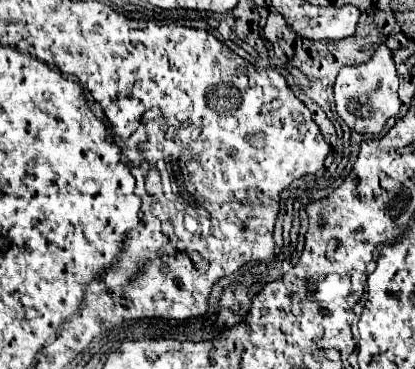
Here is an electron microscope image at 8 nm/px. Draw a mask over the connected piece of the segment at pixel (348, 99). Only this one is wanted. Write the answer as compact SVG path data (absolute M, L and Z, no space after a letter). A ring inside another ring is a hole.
M378 45L370 61L354 67L342 67L334 85L336 113L356 133L378 135L390 117L398 117L398 75L386 45Z

